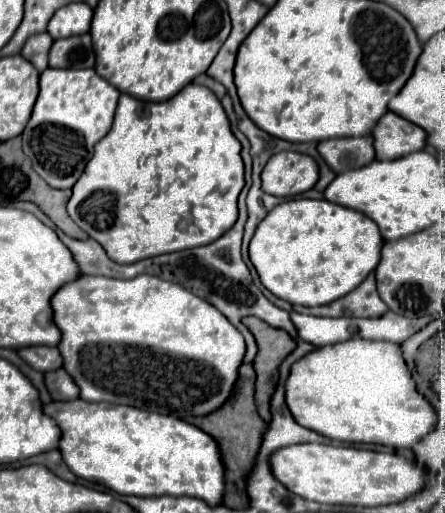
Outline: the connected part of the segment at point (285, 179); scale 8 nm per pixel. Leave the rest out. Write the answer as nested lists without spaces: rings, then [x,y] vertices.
[[[276,153],[262,171],[262,191],[276,197],[304,193],[318,181],[318,167],[310,155]]]

